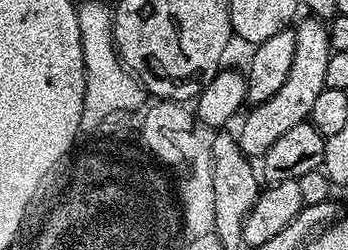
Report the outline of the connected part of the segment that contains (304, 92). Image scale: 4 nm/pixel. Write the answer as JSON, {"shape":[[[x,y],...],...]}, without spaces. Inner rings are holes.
{"shape":[[[302,17],[295,26],[295,53],[287,80],[279,91],[275,92],[275,96],[269,97],[265,102],[256,103],[251,108],[253,110],[244,120],[239,132],[237,131],[238,143],[245,157],[264,157],[279,136],[283,136],[295,124],[308,119],[311,108],[315,108],[315,100],[319,97],[319,92],[326,90],[324,76],[331,55],[329,32],[317,18],[306,17],[305,19]]]}

